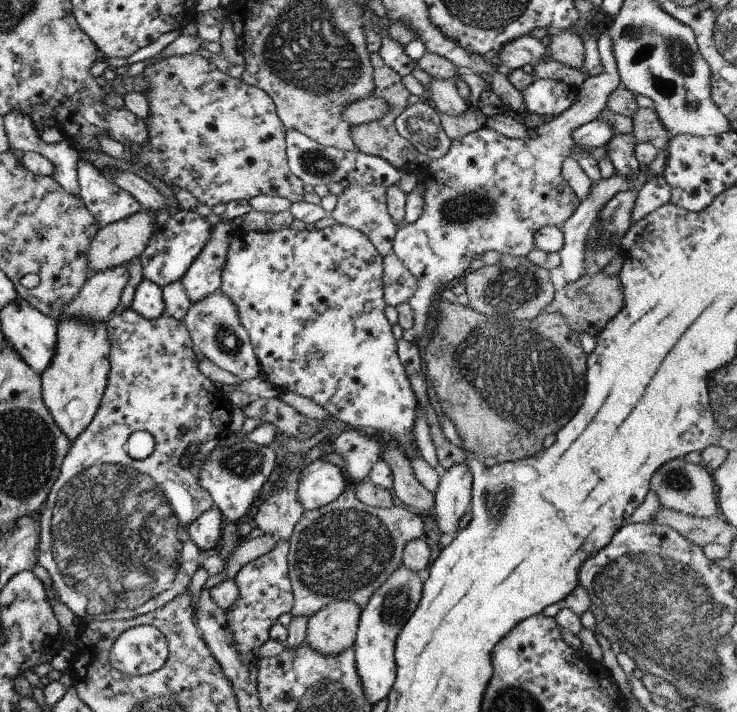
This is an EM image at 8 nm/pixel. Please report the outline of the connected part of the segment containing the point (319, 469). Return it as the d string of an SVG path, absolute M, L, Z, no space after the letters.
M316 458L300 470L296 497L305 511L312 511L333 502L343 486L339 467Z

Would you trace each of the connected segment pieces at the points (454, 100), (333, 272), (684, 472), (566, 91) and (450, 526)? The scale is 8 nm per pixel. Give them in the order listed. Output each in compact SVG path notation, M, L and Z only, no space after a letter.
M457 78L438 81L431 79L427 88L426 99L440 114L458 117L468 106L457 92L454 82Z
M326 222L315 229L301 231L289 227L276 231L251 231L245 234L233 232L226 252L220 274L220 287L218 290L226 294L237 309L238 319L241 326L247 331L253 352L259 363L260 374L270 382L279 392L291 391L302 397L311 399L315 404L324 408L329 417L341 420L347 428L362 429L379 434L389 435L391 440L401 450L411 447L415 449L412 426L414 421L414 408L417 400L410 389L408 376L405 374L403 365L398 359L396 340L391 334L391 325L385 318L385 301L382 297L382 256L375 250L371 241L358 230L340 225L335 222Z
M682 457L670 460L657 468L648 483L649 491L654 492L662 507L681 510L683 513L693 514L696 517L719 514L715 484L711 474L702 464L685 462Z
M534 79L520 93L527 113L553 118L571 106L577 88L553 79Z
M453 465L448 468L434 490L436 527L440 534L453 534L459 518L470 508L472 476L467 465Z

